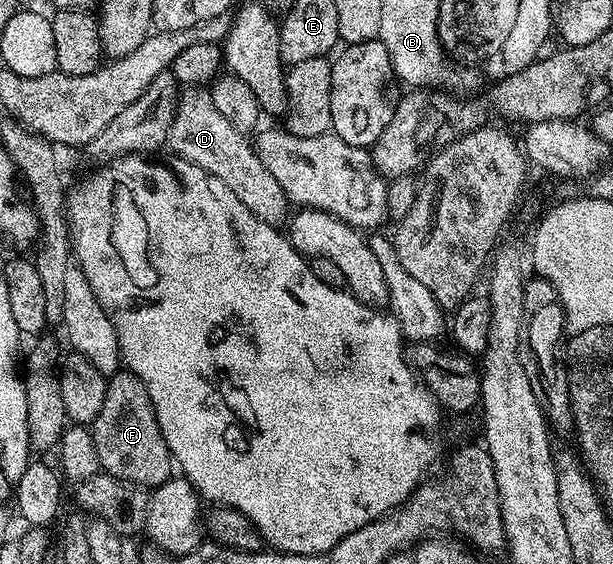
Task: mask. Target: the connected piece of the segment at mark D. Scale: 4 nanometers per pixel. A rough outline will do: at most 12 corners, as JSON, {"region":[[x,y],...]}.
{"region":[[180,95],[167,138],[178,159],[221,178],[261,222],[289,201],[263,157],[213,106]]}

